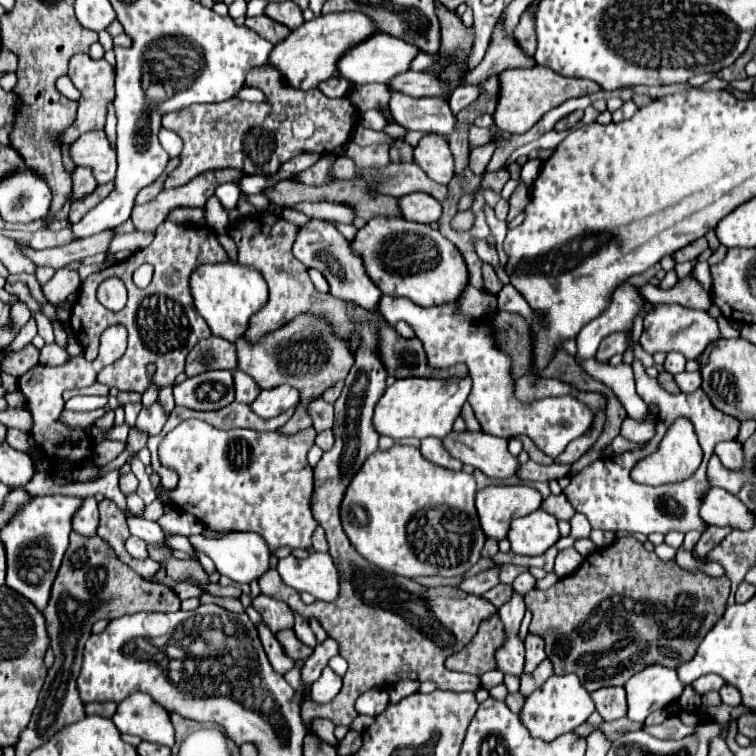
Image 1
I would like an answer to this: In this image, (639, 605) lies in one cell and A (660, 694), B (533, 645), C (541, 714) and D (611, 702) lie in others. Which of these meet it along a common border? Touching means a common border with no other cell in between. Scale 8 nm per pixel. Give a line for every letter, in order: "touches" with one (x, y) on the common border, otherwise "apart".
A: touches (647, 666)
B: touches (543, 639)
C: touches (578, 678)
D: touches (606, 686)

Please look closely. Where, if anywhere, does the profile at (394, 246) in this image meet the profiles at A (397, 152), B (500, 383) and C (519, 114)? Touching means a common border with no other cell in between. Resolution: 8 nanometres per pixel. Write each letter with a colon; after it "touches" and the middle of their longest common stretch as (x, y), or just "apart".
A: apart
B: touches (418, 304)
C: apart

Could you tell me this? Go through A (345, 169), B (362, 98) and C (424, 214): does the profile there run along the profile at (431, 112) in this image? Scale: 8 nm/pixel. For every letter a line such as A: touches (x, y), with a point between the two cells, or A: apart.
A: apart
B: touches (389, 96)
C: apart

